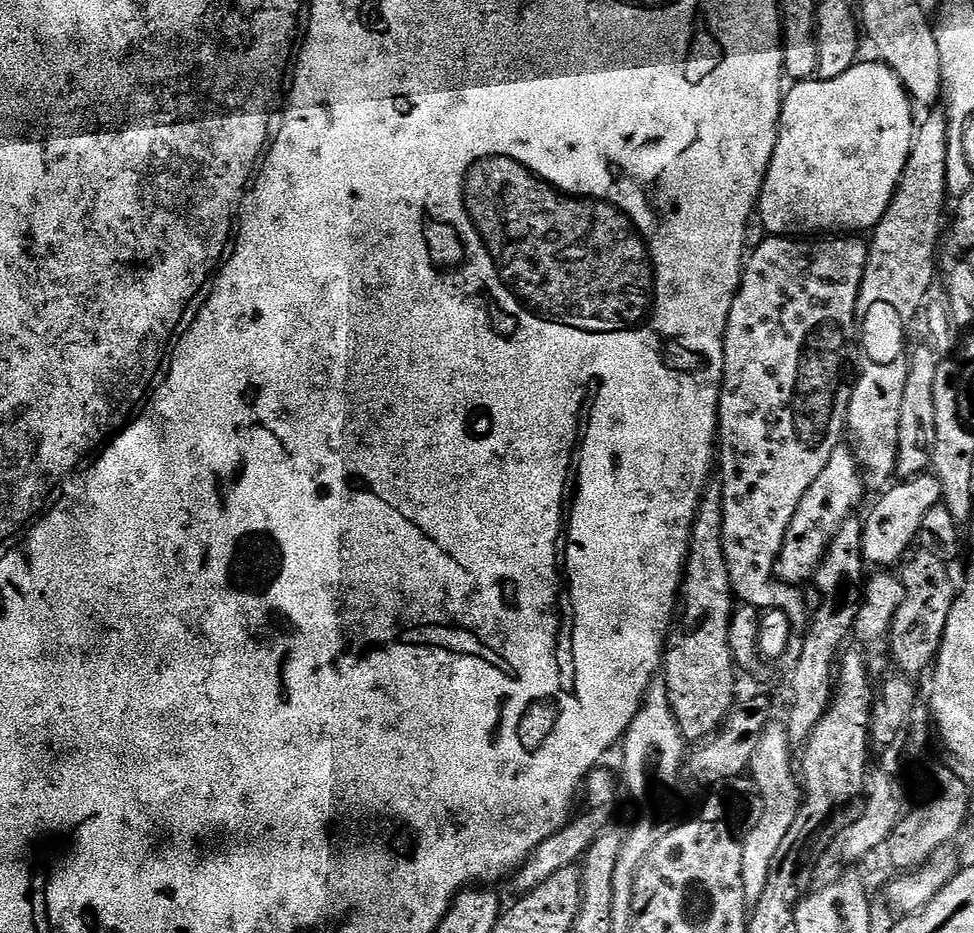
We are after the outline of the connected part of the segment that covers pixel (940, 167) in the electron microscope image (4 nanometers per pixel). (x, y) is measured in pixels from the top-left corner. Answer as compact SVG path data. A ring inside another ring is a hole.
M934 110L915 131L911 154L886 214L872 230L867 265L856 299L856 311L864 317L868 310L896 312L896 320L906 320L906 312L918 310L926 289L935 283L938 268L934 254L940 236L948 182L947 130L945 111Z

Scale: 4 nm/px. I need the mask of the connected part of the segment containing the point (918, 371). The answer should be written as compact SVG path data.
M921 344L915 345L915 347L915 350L913 347L909 355L909 371L900 412L898 459L895 473L902 480L917 477L931 467L936 442L933 389L939 379L938 364L940 364L940 360L930 348Z

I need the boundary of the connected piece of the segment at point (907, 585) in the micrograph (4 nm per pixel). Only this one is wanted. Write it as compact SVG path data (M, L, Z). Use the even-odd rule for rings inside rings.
M919 549L920 552L913 554L903 563L903 570L900 571L900 579L904 586L904 600L893 618L890 637L889 637L889 653L893 665L901 671L901 675L913 678L922 673L927 667L933 665L936 659L936 653L940 650L940 642L946 630L946 621L944 621L944 608L936 608L936 604L932 604L932 558L927 549Z

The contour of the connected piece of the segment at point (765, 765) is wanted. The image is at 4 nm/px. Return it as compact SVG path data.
M772 722L764 729L757 742L753 758L748 764L747 775L752 775L752 784L760 795L760 813L752 824L752 829L743 833L742 839L742 890L748 902L762 898L770 875L770 864L777 853L778 847L785 840L794 818L798 815L800 804L806 795L798 772L792 769L792 751L794 745L788 739L788 733L783 723Z

